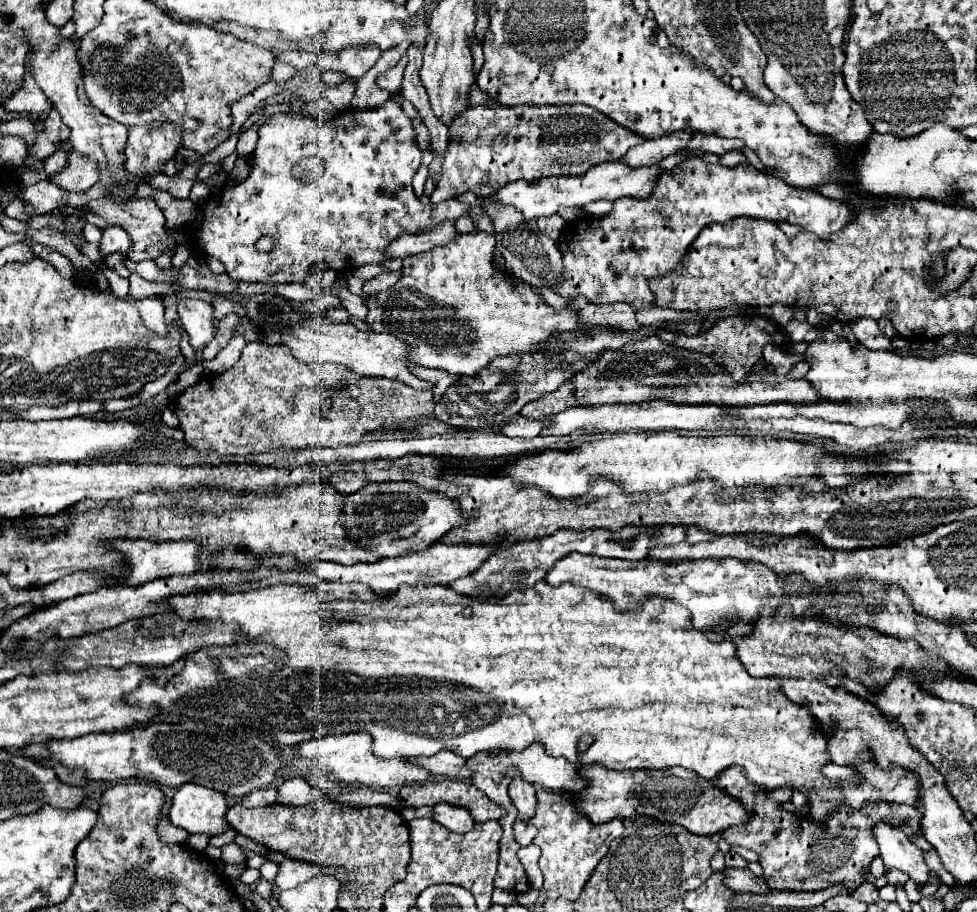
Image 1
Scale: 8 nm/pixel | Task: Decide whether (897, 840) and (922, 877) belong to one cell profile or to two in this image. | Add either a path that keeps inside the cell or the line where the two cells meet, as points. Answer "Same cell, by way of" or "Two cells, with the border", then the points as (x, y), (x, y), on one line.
Same cell, by way of (899, 854)

